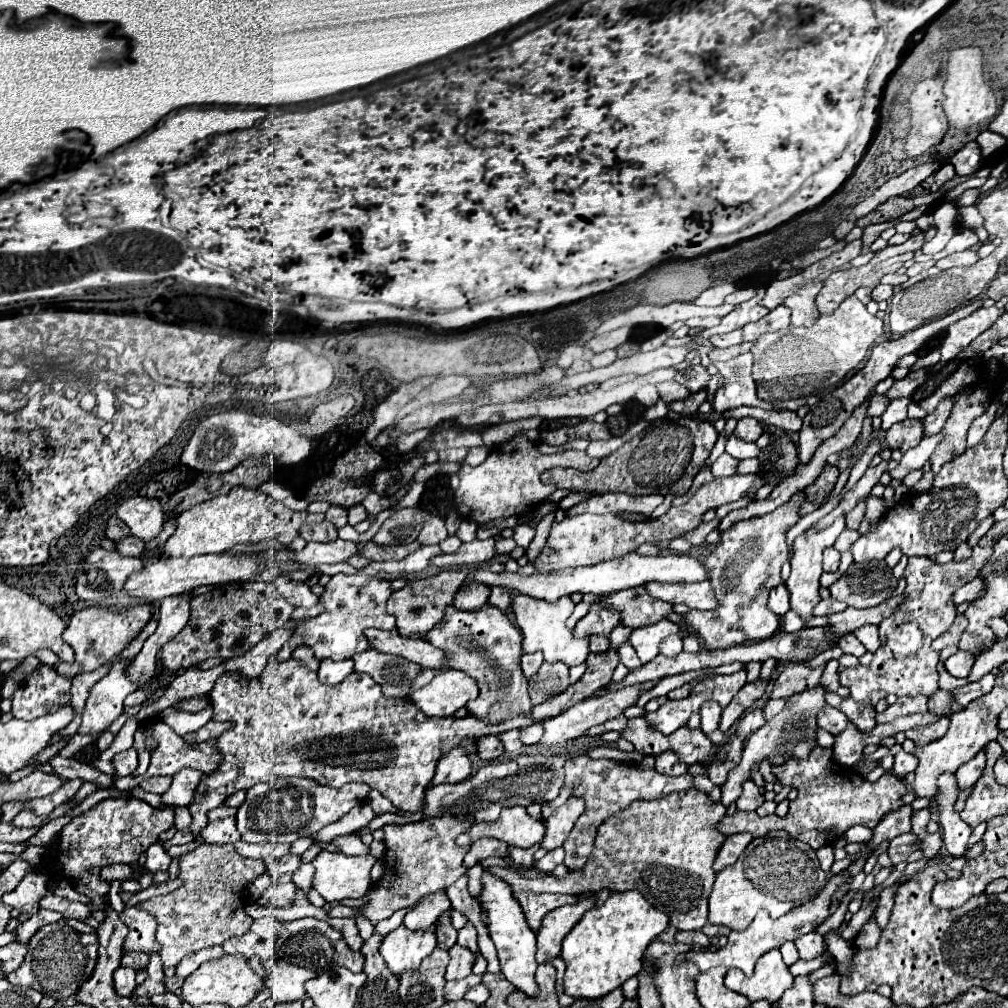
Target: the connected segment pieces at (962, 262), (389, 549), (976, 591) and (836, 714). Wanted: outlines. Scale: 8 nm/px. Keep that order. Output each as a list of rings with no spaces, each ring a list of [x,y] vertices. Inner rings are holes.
[[[963,250],[963,252],[957,252],[957,254],[951,254],[947,258],[937,260],[935,266],[941,268],[941,270],[947,270],[947,268],[953,268],[953,266],[973,266],[977,260],[979,260],[979,256],[977,256],[975,250]]]
[[[415,540],[413,544],[401,544],[401,546],[375,546],[371,542],[359,544],[359,546],[363,546],[361,556],[365,556],[369,560],[403,560],[405,556],[415,552],[421,544],[419,544],[419,540]]]
[[[975,578],[975,580],[967,582],[965,586],[957,588],[957,590],[953,592],[951,600],[953,600],[953,604],[955,604],[955,606],[961,606],[961,604],[965,604],[965,602],[973,602],[975,598],[979,598],[979,596],[983,594],[983,588],[985,588],[983,580],[981,580],[981,578],[979,578],[979,580]]]
[[[825,706],[817,716],[817,724],[819,724],[819,728],[823,728],[823,730],[827,730],[827,732],[837,736],[849,726],[849,720],[847,720],[847,716],[843,716],[841,710]]]

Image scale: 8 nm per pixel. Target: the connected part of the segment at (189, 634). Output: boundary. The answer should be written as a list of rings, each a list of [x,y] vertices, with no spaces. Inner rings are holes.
[[[233,582],[213,586],[191,600],[191,618],[187,626],[161,648],[161,662],[165,668],[179,672],[207,658],[243,656],[267,634],[281,628],[291,618],[293,610],[295,608],[275,592],[273,582]]]

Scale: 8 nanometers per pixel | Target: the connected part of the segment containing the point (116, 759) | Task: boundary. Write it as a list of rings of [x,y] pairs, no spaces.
[[[129,748],[127,752],[113,756],[111,762],[113,762],[113,768],[115,768],[115,776],[133,774],[137,770],[137,752],[135,752],[135,748]]]

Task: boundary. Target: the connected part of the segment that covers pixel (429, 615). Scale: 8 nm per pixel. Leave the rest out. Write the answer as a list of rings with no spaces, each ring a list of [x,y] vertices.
[[[445,570],[433,578],[409,582],[405,588],[393,592],[387,602],[387,610],[389,610],[389,614],[393,614],[397,618],[399,634],[411,636],[411,638],[423,638],[431,628],[435,628],[443,620],[445,610],[453,604],[453,598],[455,598],[457,590],[463,586],[463,580],[465,580],[463,570]]]

